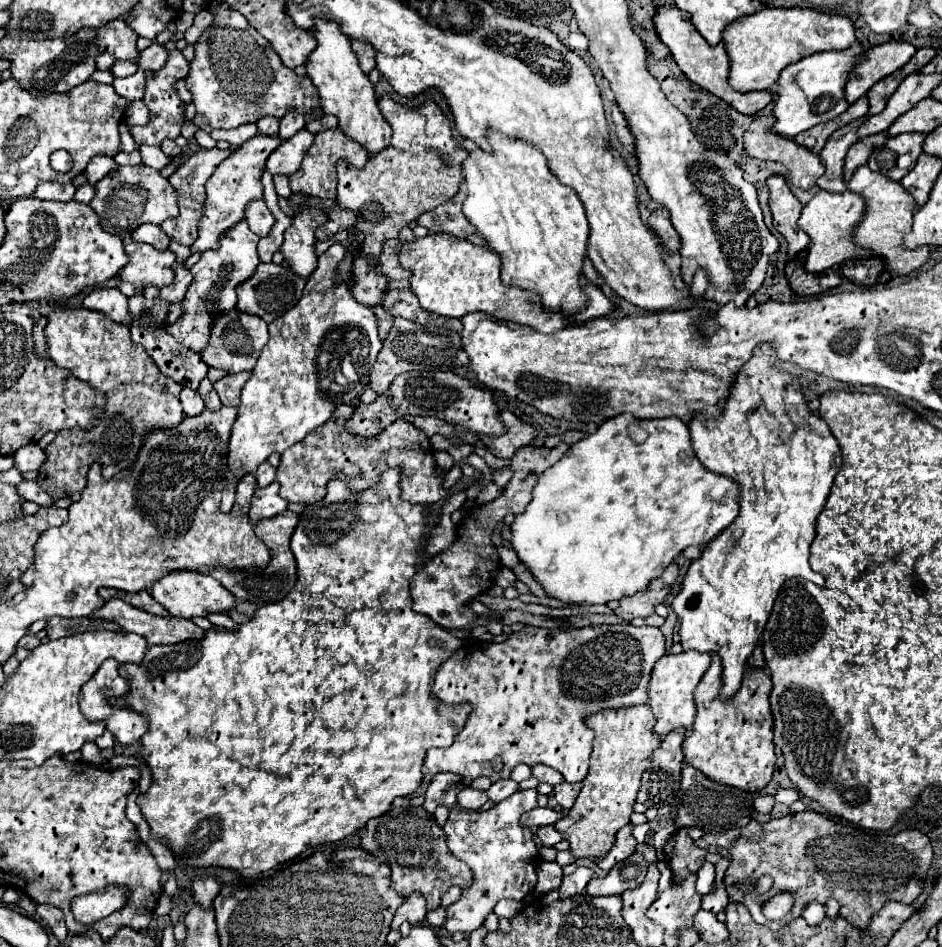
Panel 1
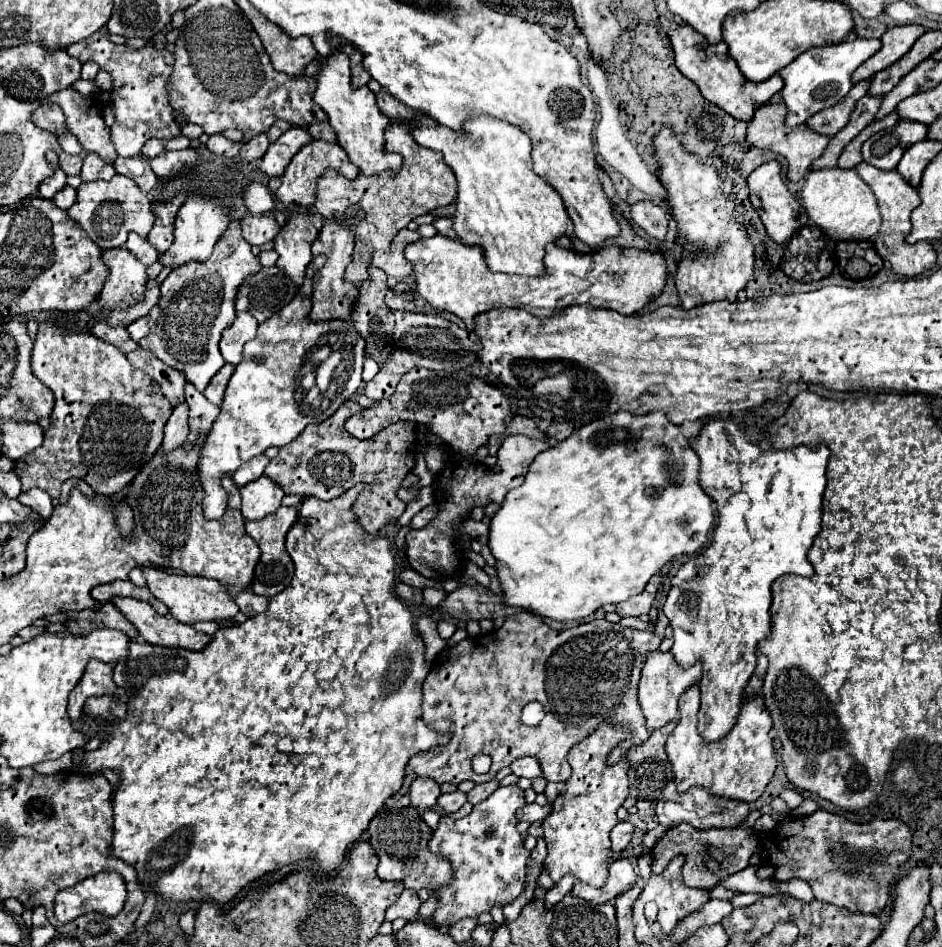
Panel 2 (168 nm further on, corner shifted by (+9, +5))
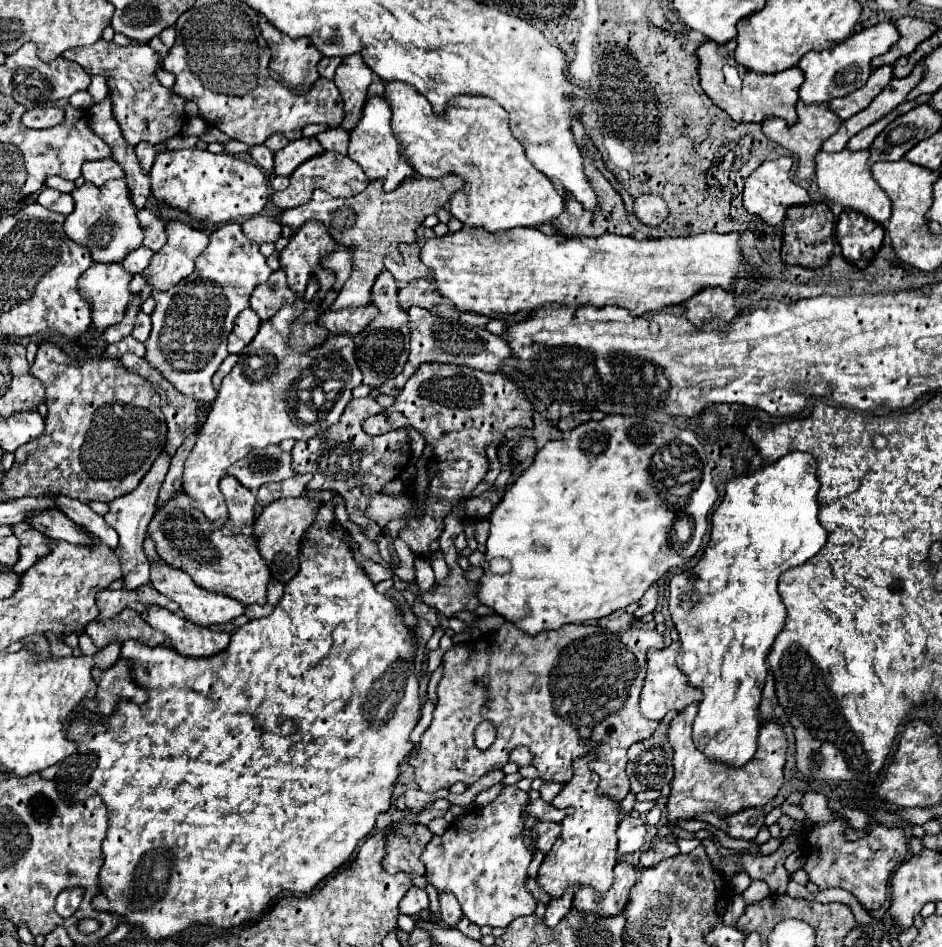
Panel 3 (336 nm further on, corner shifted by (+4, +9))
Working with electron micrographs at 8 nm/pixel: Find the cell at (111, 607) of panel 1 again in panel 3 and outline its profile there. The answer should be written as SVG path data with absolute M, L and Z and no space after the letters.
M149 605L141 615L147 625L167 635L167 645L187 657L209 657L223 651L229 643L229 633L215 633L207 627L199 627L171 613L167 609Z

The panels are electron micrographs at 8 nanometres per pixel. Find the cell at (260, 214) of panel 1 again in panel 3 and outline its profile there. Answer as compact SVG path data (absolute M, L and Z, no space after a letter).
M253 215L243 223L243 233L253 243L275 243L281 237L281 225L275 221L275 217L269 215Z

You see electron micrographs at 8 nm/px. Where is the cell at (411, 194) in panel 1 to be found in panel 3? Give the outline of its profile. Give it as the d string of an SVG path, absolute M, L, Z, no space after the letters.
M415 175L413 179L405 179L395 191L385 193L381 181L371 181L365 191L341 199L333 197L323 189L317 189L313 193L313 199L305 205L299 205L295 209L287 209L279 221L283 225L289 225L293 231L299 229L309 219L317 219L325 223L333 235L333 239L339 245L347 245L353 251L353 273L345 281L343 289L339 291L333 307L345 309L345 307L361 307L371 303L371 287L373 279L385 269L383 257L391 257L395 261L401 259L397 245L399 243L415 243L415 229L423 223L423 219L431 213L437 213L441 207L445 207L455 191L459 191L465 185L463 177L459 175L443 175L439 179L427 179Z

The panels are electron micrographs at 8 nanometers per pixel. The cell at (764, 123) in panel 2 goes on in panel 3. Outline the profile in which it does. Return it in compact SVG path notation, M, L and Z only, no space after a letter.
M797 101L797 123L795 123L795 125L787 125L787 121L781 119L781 117L767 117L767 119L761 123L763 133L765 133L771 141L775 141L775 143L787 147L793 155L799 157L797 173L795 173L799 179L809 179L809 177L813 177L813 173L815 173L813 157L821 151L823 141L829 139L829 137L839 129L839 125L841 125L841 119L835 119L835 115L831 115L831 111L827 111L827 103L807 107L803 101Z

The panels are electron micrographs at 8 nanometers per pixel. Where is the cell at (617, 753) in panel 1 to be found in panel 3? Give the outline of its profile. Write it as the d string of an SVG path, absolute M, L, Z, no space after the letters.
M587 753L573 761L573 779L565 783L561 791L561 805L559 809L573 807L573 813L561 821L561 835L555 841L553 849L545 855L539 867L539 885L551 895L559 897L569 885L589 885L599 893L607 891L613 883L613 867L617 863L617 825L619 817L619 803L607 795L597 793L599 775L589 769L589 763L595 755Z

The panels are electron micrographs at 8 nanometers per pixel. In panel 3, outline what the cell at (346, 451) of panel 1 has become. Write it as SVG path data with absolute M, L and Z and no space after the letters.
M351 399L351 403L345 407L339 423L335 427L329 427L327 431L319 431L319 435L307 439L307 441L295 441L295 447L291 451L293 457L293 471L297 473L311 473L313 479L307 483L309 491L335 491L345 499L345 507L349 513L349 519L357 523L365 537L371 541L377 541L381 527L367 517L367 505L369 501L383 491L383 487L399 477L403 467L411 459L409 449L409 435L407 429L399 429L387 435L371 437L361 429L361 421L369 415L375 415L381 409L381 405L371 399Z

